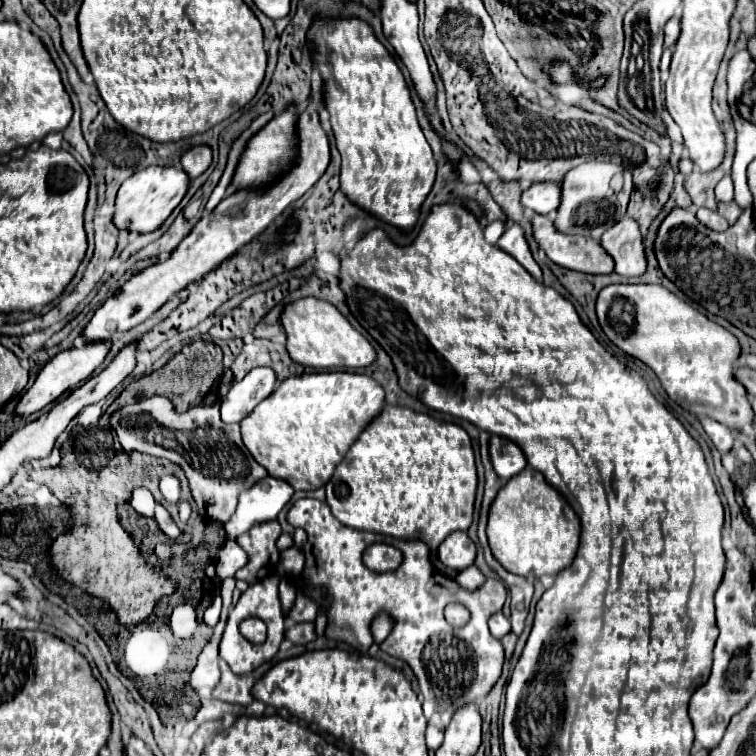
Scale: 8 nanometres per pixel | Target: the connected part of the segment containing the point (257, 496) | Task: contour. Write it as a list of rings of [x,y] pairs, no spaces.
[[[270,475],[260,479],[256,485],[240,493],[236,513],[226,523],[228,539],[236,539],[256,523],[278,519],[278,513],[288,505],[292,495],[294,489],[286,481]]]

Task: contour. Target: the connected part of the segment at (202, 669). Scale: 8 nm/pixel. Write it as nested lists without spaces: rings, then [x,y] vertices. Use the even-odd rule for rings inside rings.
[[[224,607],[224,613],[220,615],[220,621],[218,625],[214,627],[214,635],[212,639],[204,645],[204,649],[200,651],[198,655],[198,663],[190,675],[190,681],[188,685],[198,691],[198,695],[208,695],[220,681],[220,667],[218,667],[218,645],[220,645],[220,637],[222,637],[222,631],[224,631],[224,625],[226,625],[226,609]]]

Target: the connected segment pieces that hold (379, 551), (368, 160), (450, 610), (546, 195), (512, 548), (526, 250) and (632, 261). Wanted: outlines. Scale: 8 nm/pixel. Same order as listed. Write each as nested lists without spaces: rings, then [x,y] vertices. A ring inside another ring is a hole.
[[[374,543],[366,548],[362,560],[364,565],[376,572],[398,569],[402,563],[400,549],[385,543]]]
[[[316,17],[306,35],[312,51],[312,63],[322,75],[324,103],[330,113],[332,131],[336,137],[336,147],[342,155],[342,191],[360,205],[362,209],[374,213],[378,219],[410,231],[418,221],[418,211],[426,195],[430,193],[436,179],[436,161],[432,149],[418,125],[416,105],[412,101],[408,83],[396,65],[394,57],[376,39],[372,27],[358,17],[336,17],[324,21]]]
[[[452,603],[446,607],[446,621],[452,625],[452,627],[460,627],[460,625],[466,625],[468,619],[470,619],[470,611],[460,605],[460,603]]]
[[[552,181],[532,185],[522,193],[522,205],[538,215],[550,215],[560,207],[560,185]]]
[[[526,467],[522,473],[514,475],[496,495],[490,515],[488,515],[488,541],[494,557],[514,575],[522,577],[542,577],[542,575],[558,575],[562,569],[572,565],[578,545],[580,545],[580,519],[574,513],[574,509],[568,505],[568,501],[544,479],[542,473],[538,473],[532,467]]]
[[[520,225],[506,227],[506,231],[498,239],[498,247],[504,249],[506,253],[510,253],[538,283],[542,281],[542,271],[530,253],[530,247],[528,247],[526,237],[524,237],[524,229]]]
[[[622,217],[612,229],[602,235],[604,249],[614,257],[616,273],[626,277],[644,275],[648,261],[644,251],[644,237],[640,233],[640,225],[632,221],[632,217]]]

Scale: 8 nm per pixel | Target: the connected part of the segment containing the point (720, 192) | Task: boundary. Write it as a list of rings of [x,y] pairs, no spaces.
[[[724,177],[724,179],[716,185],[716,199],[718,199],[718,201],[724,201],[724,203],[730,203],[732,197],[734,197],[732,179],[730,179],[730,177]]]

